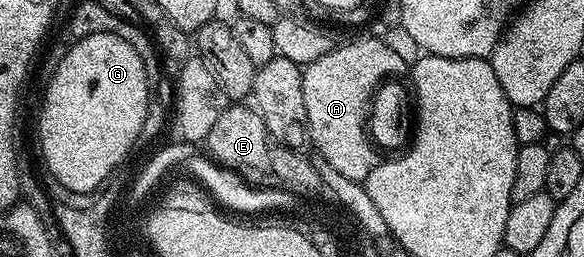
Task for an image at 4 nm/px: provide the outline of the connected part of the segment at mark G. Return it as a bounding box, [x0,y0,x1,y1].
[38,33,148,190]

